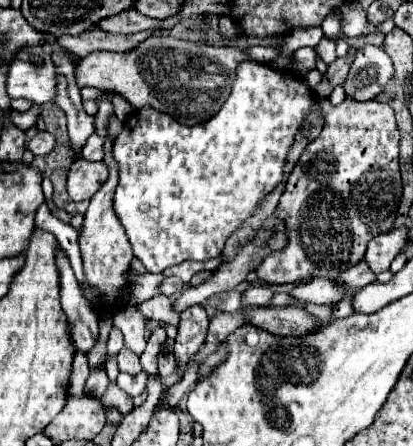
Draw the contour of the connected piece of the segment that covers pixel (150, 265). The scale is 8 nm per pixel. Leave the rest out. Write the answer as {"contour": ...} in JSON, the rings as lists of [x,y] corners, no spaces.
{"contour":[[[248,61],[238,67],[232,93],[222,109],[202,125],[186,127],[150,107],[134,111],[126,119],[112,147],[112,157],[118,163],[118,185],[112,203],[134,255],[150,273],[162,273],[188,259],[208,261],[222,253],[226,239],[280,183],[286,153],[312,103],[310,89],[296,73],[292,77],[290,71],[282,73],[270,65]]]}

